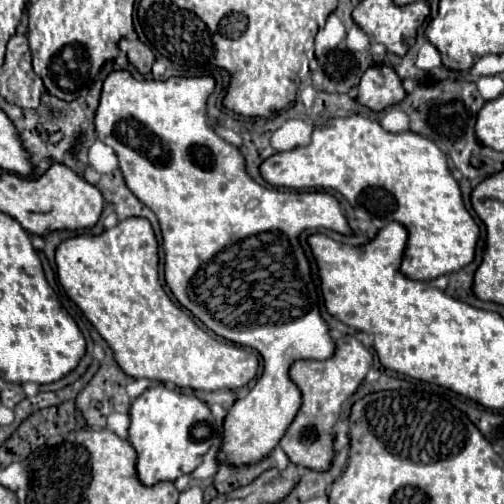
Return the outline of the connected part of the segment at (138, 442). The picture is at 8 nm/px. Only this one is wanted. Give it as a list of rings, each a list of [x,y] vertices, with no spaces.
[[[163,384],[147,388],[131,404],[129,416],[129,442],[137,452],[137,476],[145,486],[155,486],[163,480],[173,482],[183,474],[191,474],[201,464],[205,452],[221,438],[205,402],[197,396],[165,388]]]

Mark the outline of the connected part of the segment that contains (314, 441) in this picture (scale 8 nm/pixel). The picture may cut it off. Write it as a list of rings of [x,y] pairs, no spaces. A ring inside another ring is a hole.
[[[341,336],[335,340],[335,354],[327,360],[297,360],[289,368],[291,380],[299,386],[303,404],[281,438],[281,448],[289,456],[289,460],[297,466],[305,466],[311,470],[327,470],[333,458],[333,424],[339,418],[341,406],[347,398],[353,396],[367,370],[371,368],[373,356],[371,352],[355,338]],[[295,370],[295,372],[293,372]],[[309,398],[309,400],[307,400]],[[307,404],[307,406],[305,406]]]

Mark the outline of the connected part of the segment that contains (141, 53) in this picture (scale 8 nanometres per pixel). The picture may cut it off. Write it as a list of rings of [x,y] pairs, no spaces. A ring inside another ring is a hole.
[[[127,40],[127,42],[123,42],[121,48],[125,48],[129,62],[131,62],[141,74],[151,72],[151,64],[153,64],[155,56],[153,56],[153,52],[151,52],[149,46],[145,46],[145,44],[139,42],[139,40]]]

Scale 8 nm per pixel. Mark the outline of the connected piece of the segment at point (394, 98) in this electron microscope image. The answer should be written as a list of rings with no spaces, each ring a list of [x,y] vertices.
[[[387,64],[371,66],[359,82],[359,104],[373,112],[383,112],[385,108],[399,104],[405,98],[405,90],[397,72]]]

